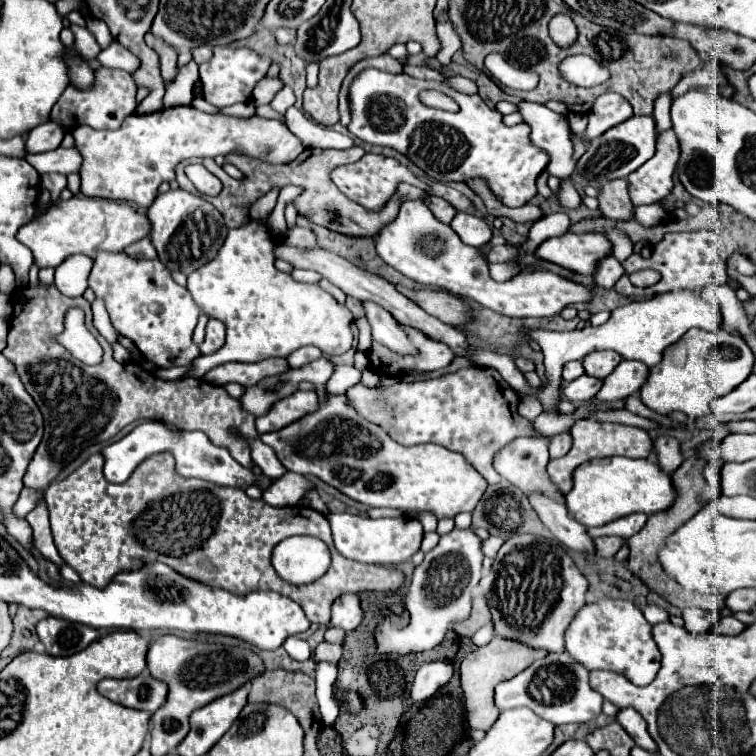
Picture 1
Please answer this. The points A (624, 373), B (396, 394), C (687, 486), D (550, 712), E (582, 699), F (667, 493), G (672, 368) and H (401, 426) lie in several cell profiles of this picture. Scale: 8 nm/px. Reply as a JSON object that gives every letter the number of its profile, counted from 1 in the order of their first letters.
{"A":1,"B":2,"C":3,"D":4,"E":4,"F":5,"G":6,"H":2}

